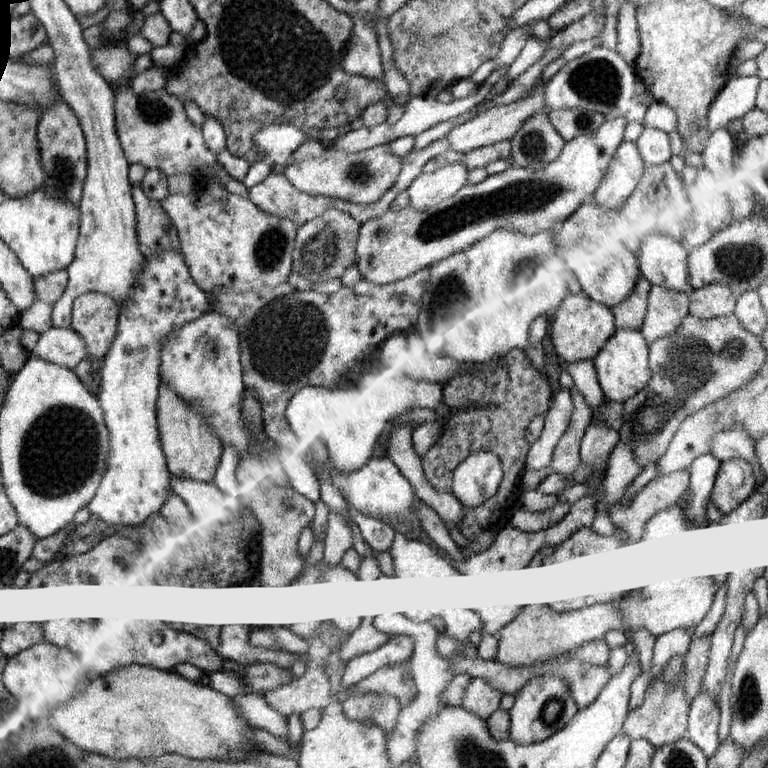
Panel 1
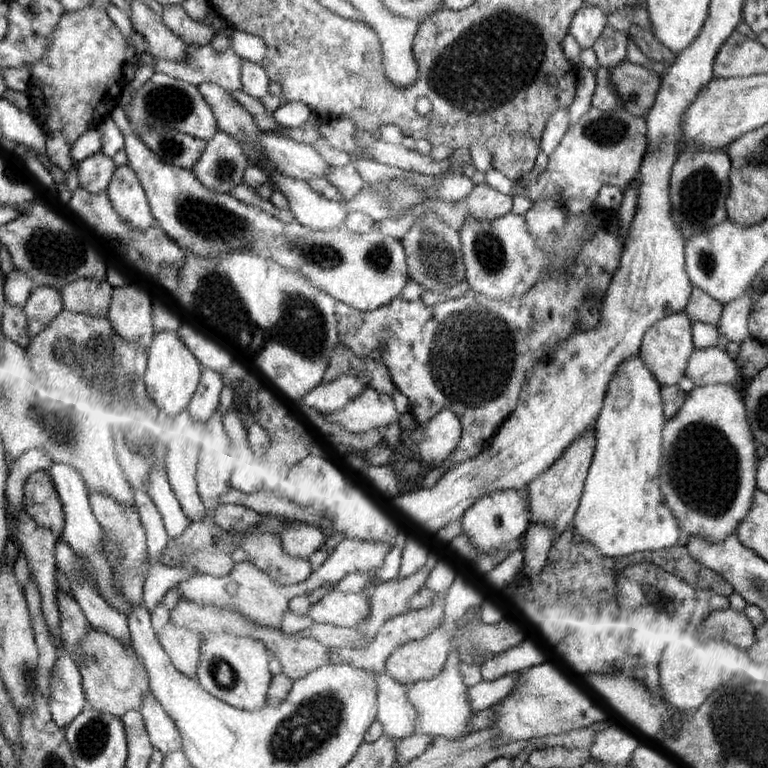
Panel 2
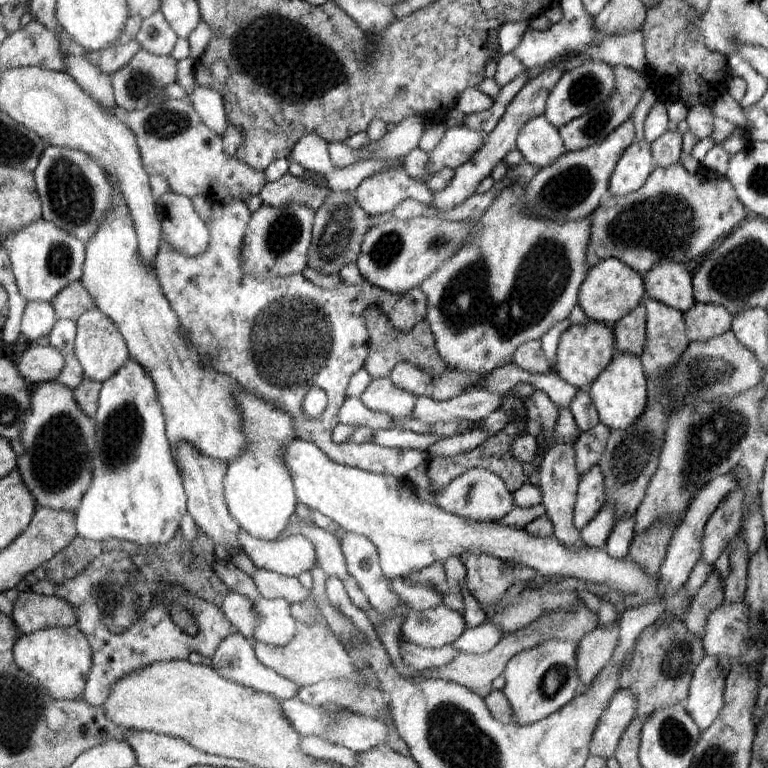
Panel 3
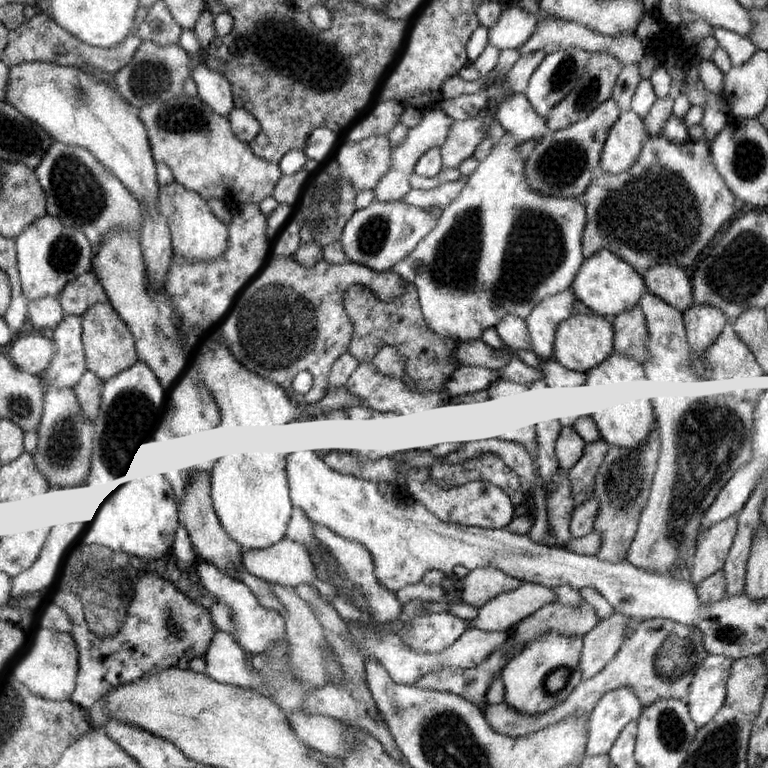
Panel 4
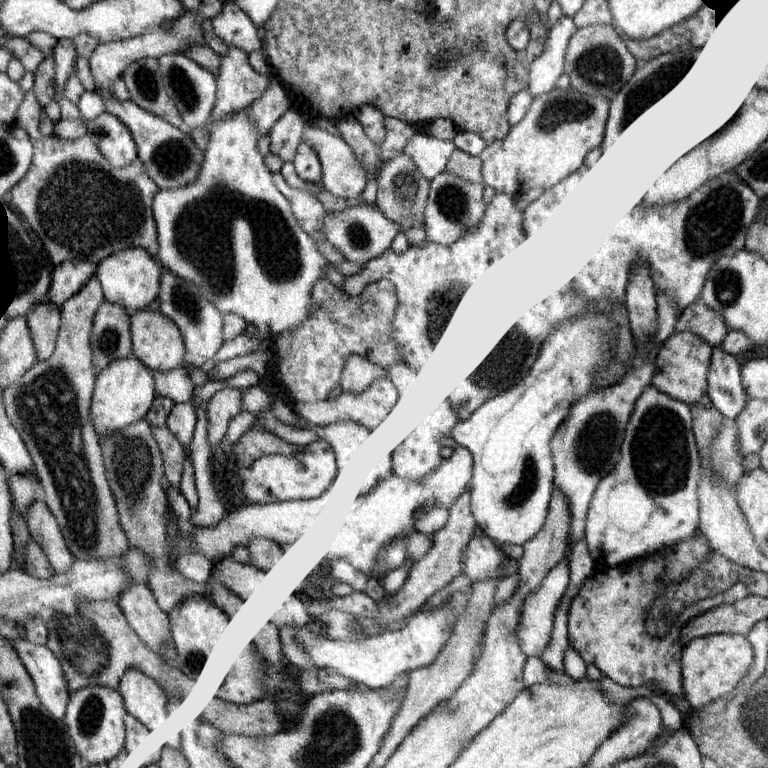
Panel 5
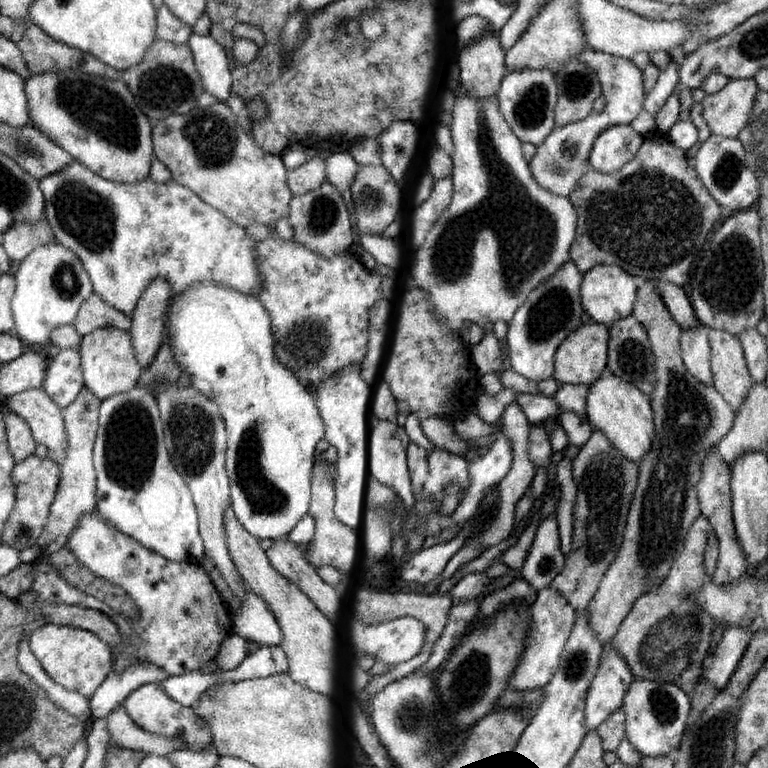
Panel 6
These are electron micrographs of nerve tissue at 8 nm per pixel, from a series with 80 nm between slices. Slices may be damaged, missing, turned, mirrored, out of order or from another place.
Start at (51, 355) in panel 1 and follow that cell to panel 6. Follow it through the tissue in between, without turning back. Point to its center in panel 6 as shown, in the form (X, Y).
(29, 371)

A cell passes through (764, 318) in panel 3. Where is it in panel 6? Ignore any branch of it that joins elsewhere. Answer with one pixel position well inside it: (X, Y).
(756, 351)

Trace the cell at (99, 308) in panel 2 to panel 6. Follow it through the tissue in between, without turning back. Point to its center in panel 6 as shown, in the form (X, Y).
(695, 344)

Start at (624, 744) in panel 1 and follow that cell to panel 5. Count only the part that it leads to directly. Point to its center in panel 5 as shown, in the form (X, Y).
(141, 698)

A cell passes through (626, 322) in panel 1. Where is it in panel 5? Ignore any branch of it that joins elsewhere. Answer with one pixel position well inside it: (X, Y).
(109, 340)

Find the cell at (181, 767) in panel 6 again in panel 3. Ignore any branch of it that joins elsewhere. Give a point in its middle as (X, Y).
(93, 765)

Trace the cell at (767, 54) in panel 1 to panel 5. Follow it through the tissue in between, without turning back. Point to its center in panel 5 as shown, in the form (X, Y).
(29, 5)

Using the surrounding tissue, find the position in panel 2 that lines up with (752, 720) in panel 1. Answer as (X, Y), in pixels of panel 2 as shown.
(21, 699)

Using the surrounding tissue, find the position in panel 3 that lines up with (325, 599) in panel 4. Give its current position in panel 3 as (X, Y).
(330, 589)

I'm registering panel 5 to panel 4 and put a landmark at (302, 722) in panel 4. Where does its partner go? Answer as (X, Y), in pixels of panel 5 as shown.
(480, 729)

